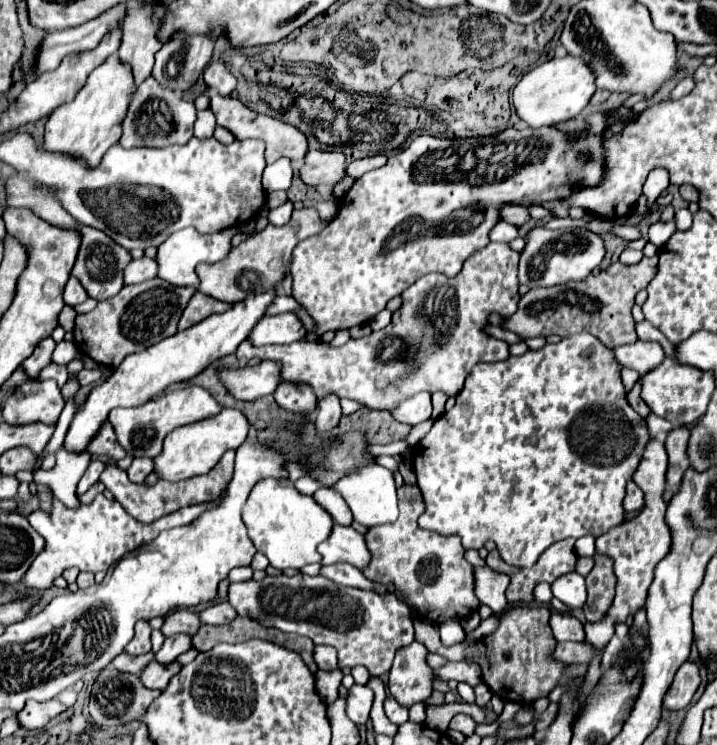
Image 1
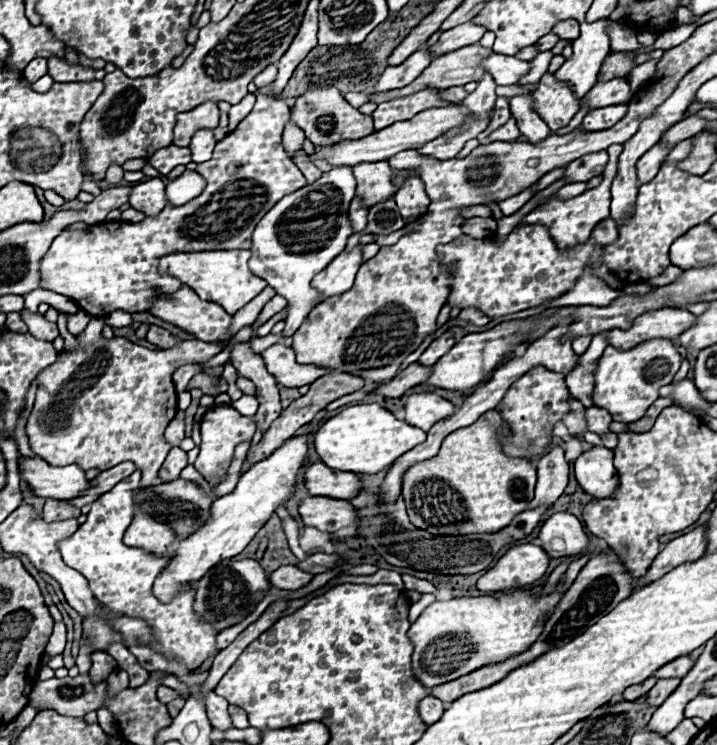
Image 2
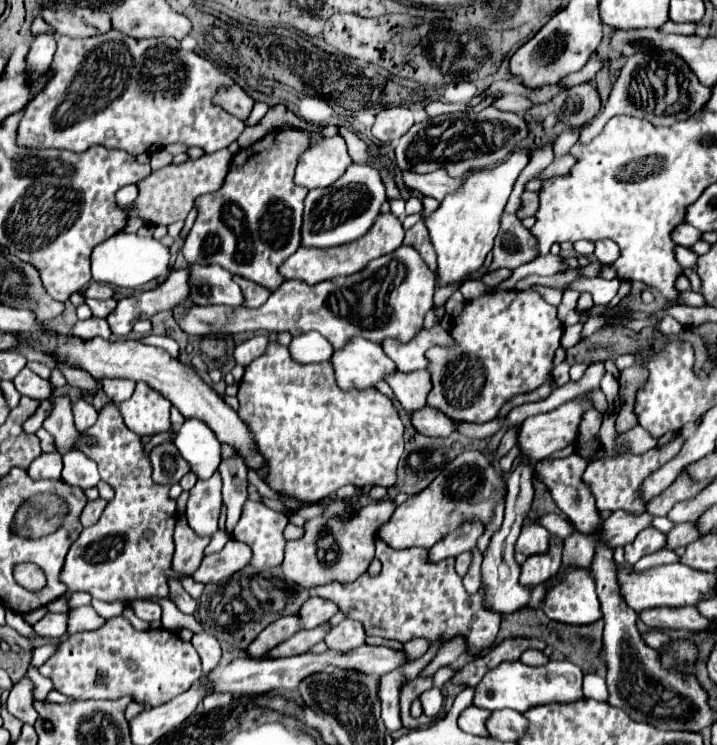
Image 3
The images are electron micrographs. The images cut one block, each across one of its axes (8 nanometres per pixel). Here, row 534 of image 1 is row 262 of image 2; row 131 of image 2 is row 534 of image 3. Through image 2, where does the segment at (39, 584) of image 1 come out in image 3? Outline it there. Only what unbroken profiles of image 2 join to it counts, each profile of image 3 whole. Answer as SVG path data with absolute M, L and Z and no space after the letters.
M248 500L242 508L242 518L234 528L234 538L246 542L254 556L250 566L256 570L272 568L282 564L284 558L284 526L288 524L286 514L274 512L260 502Z

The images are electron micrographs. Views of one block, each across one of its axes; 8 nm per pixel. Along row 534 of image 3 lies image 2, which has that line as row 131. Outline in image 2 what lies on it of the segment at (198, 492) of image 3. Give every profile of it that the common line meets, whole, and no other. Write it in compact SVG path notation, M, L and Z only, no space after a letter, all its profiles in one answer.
M200 130L196 132L196 136L192 138L190 142L190 154L192 154L192 162L194 164L200 164L204 160L210 160L212 158L212 150L214 150L214 136L212 136L212 130Z

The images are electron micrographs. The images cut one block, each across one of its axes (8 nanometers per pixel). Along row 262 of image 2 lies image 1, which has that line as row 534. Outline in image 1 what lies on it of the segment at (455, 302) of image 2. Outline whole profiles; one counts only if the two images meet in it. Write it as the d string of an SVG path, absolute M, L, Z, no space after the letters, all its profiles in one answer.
M580 332L568 338L562 338L558 344L546 344L542 350L528 350L522 356L510 356L502 362L492 364L476 364L470 372L462 392L456 394L456 404L452 410L444 412L430 432L418 442L412 454L412 468L418 478L420 490L424 490L426 510L420 516L420 528L434 530L438 534L450 536L456 534L462 538L464 548L480 550L484 542L492 540L502 556L502 560L510 566L532 566L538 556L558 540L566 538L582 538L586 534L602 536L610 528L624 522L622 498L626 494L626 482L632 480L634 470L638 468L644 452L644 444L650 440L646 422L630 408L624 396L624 386L620 382L620 366L612 356L612 350L606 348L600 340L596 340L590 332Z

